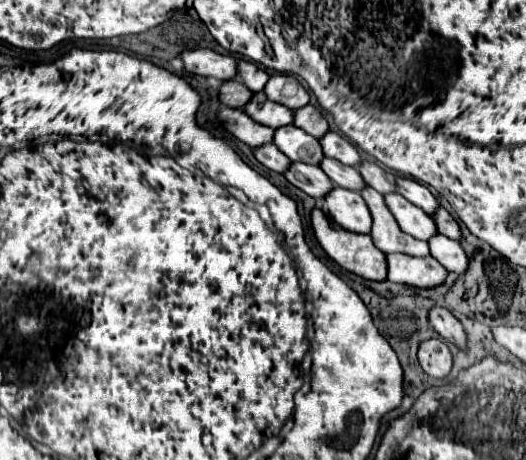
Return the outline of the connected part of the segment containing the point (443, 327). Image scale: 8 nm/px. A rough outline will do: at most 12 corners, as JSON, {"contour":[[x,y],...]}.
{"contour":[[441,307],[429,311],[433,329],[455,347],[467,347],[457,317]]}

